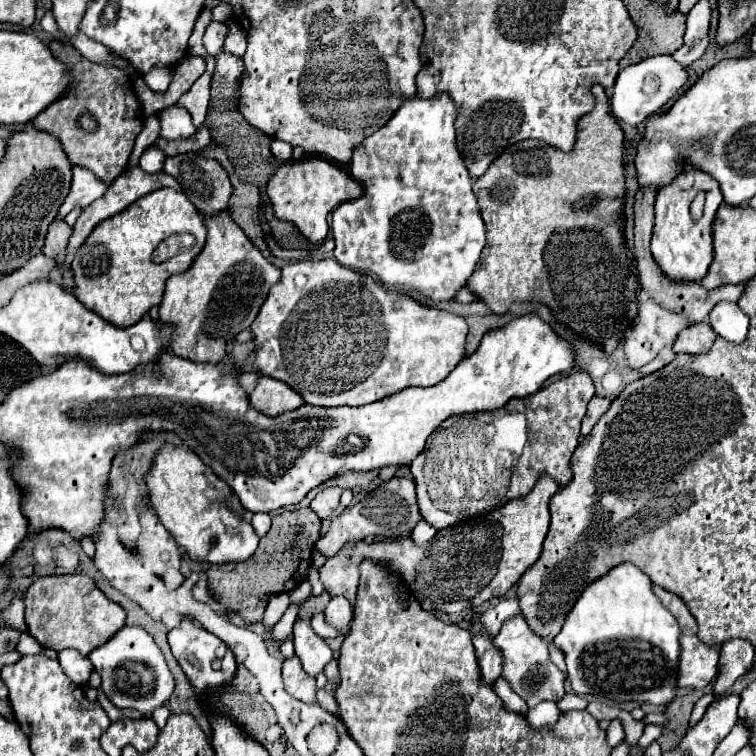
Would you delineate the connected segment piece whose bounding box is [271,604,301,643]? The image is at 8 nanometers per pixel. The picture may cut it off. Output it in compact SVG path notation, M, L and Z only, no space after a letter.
M300 604L290 605L280 621L272 628L272 637L275 641L281 643L292 635L300 606Z

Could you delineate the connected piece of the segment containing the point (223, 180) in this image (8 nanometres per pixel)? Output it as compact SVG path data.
M180 154L166 160L164 172L178 180L182 192L190 198L190 202L200 210L202 216L214 216L224 208L228 208L228 200L232 196L232 182L224 172L224 168L218 166L216 160L204 158L202 154Z

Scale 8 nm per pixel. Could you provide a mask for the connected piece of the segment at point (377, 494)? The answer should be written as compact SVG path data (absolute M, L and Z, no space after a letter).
M392 478L382 486L378 486L374 492L370 492L364 500L350 506L346 512L334 516L330 530L318 540L316 550L324 558L332 558L340 552L340 548L348 540L360 540L360 538L366 538L368 534L380 536L380 538L398 538L398 536L410 534L418 518L420 518L420 510L416 502L414 482L408 478Z

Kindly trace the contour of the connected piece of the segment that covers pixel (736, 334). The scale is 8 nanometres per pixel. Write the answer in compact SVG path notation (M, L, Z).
M720 302L710 312L710 326L720 338L740 344L748 334L748 316L738 308L738 304Z

